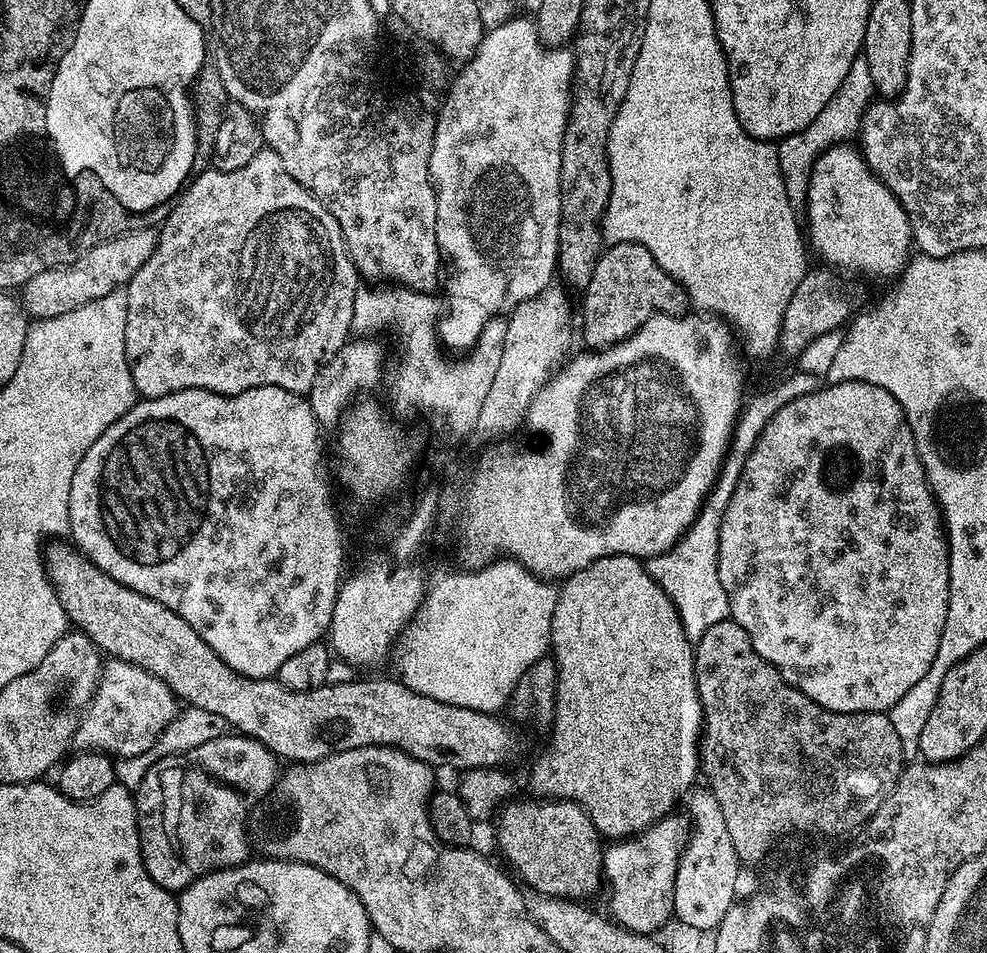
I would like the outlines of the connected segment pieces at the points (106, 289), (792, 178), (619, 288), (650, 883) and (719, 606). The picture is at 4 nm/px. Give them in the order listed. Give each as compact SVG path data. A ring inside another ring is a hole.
M155 227L130 230L113 240L103 240L98 246L77 256L74 262L34 274L34 278L22 285L25 313L33 321L58 318L58 314L70 314L70 310L78 310L106 294L123 289L134 278L134 274L142 270L150 254L154 254L157 235Z
M862 54L858 55L850 66L849 73L842 80L842 86L826 102L818 118L814 118L806 130L800 130L798 134L792 134L779 143L780 169L783 172L783 180L786 182L787 197L790 198L793 208L798 210L805 205L813 168L822 153L829 148L851 141L848 139L861 131L864 115L875 94L870 66L867 65L866 58Z
M622 242L611 245L607 250L601 251L600 259L594 266L594 274L590 282L582 289L584 296L584 313L579 313L578 324L584 327L584 340L589 349L599 350L608 347L610 344L617 344L620 340L627 340L641 324L645 324L648 319L657 314L665 316L678 316L685 311L684 307L689 307L690 301L688 293L683 286L674 279L646 250L646 246L635 244L634 242Z
M669 814L663 820L657 820L651 828L631 837L607 845L602 856L603 875L612 882L612 912L617 925L630 932L656 934L656 931L674 913L674 884L680 866L680 856L688 847L690 837L689 825L684 825Z
M717 476L712 491L704 498L700 513L696 516L680 541L668 552L657 556L649 556L643 561L644 569L654 578L654 582L672 599L684 633L695 642L710 630L710 626L729 619L728 595L722 590L722 582L718 582L718 534L722 530L722 514L726 514L726 506L730 506L730 498L734 494L736 484L726 478Z

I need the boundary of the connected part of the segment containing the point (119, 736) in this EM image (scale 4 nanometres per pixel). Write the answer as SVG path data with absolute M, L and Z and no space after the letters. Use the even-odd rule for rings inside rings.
M109 659L103 665L92 699L80 717L75 747L107 752L113 758L151 752L166 726L176 719L176 704L178 705L178 698L169 690L166 682L124 660Z

